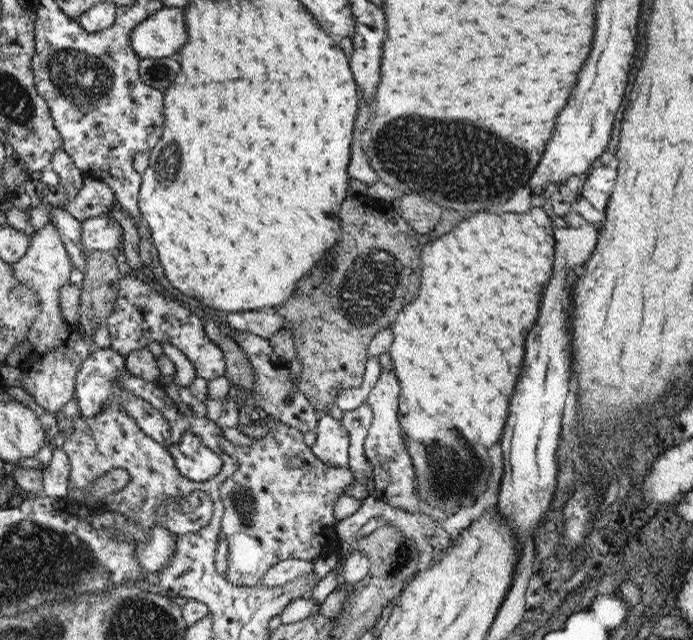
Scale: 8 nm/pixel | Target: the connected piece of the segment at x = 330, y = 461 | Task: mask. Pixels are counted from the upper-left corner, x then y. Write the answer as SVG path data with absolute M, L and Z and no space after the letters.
M322 414L315 433L318 438L311 448L314 455L326 465L349 469L349 432L342 427L341 421Z

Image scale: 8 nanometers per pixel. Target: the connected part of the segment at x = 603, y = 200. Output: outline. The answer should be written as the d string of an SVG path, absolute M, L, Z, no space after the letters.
M598 164L598 168L587 176L581 193L596 210L604 212L606 204L608 204L608 198L612 194L616 178L616 169L603 164L600 164L599 167Z

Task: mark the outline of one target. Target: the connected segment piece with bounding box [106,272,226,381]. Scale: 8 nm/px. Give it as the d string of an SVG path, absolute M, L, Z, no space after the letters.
M134 272L120 277L120 287L116 291L114 307L106 319L106 327L111 338L110 348L125 358L134 350L146 349L150 342L161 343L166 340L187 356L198 377L209 381L225 374L224 353L206 334L203 319L174 299L155 292L150 282L140 280Z

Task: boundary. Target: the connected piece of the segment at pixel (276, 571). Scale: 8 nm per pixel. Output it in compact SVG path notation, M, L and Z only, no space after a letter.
M287 559L272 566L261 578L262 581L258 585L266 586L266 588L280 588L298 577L308 577L313 571L312 561Z

